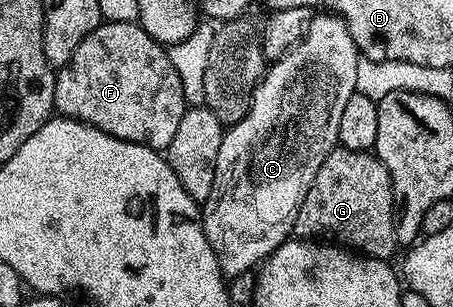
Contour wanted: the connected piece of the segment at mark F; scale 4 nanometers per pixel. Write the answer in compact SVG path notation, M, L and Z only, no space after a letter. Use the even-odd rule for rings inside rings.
M136 21L101 22L100 27L94 29L94 33L90 33L90 37L78 45L78 49L74 49L74 57L70 57L67 65L56 71L54 111L57 116L90 123L110 137L134 141L158 152L163 152L170 141L174 141L174 133L178 133L178 124L182 121L185 110L182 81L174 65L170 65L165 44L154 41L154 37L150 37L150 33L146 33Z

